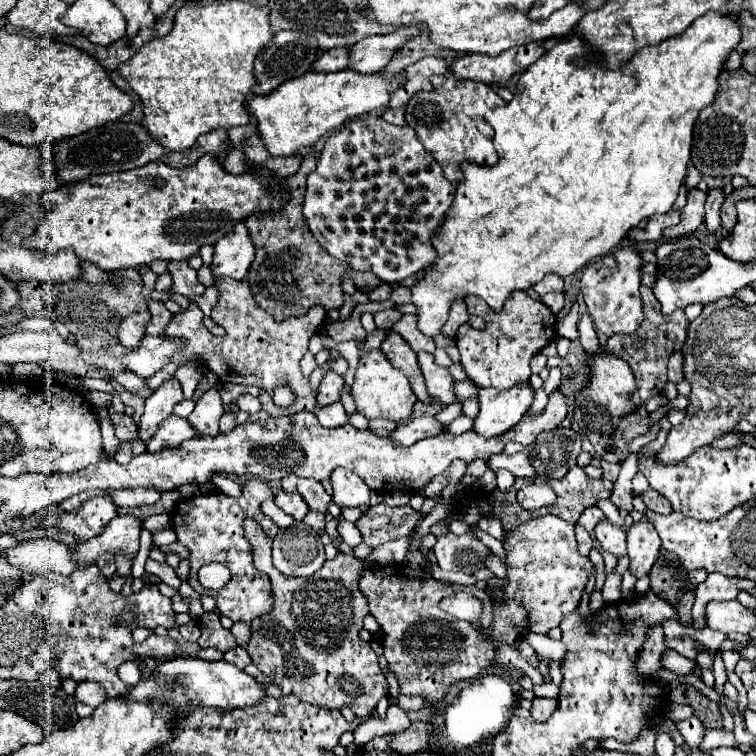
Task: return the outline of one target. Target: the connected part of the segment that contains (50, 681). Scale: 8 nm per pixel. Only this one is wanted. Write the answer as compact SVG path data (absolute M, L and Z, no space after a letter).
M48 669L43 672L38 681L44 686L50 686L50 688L60 688L61 686L61 679L54 669Z

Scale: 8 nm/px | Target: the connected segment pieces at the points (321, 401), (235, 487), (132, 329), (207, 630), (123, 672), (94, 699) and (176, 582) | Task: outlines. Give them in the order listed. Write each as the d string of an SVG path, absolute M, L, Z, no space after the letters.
M326 372L320 388L318 388L318 406L328 406L340 400L340 388L344 386L344 378L336 372Z
M213 476L211 483L224 494L239 498L241 496L241 485L223 476Z
M130 312L118 328L118 342L120 346L132 350L138 346L138 342L144 338L144 328L148 324L150 314L148 312Z
M202 614L198 620L198 626L202 630L202 636L198 638L200 648L216 648L216 650L230 650L234 646L238 646L234 642L234 636L230 630L224 630L218 616L216 614Z
M134 661L122 663L117 672L120 680L125 684L136 684L142 676L137 663Z
M84 680L84 682L78 682L78 688L74 692L74 700L96 708L106 700L106 690L104 690L104 686L100 686L100 682Z
M148 557L145 569L147 572L156 575L160 580L167 585L179 590L182 581L177 576L175 570L166 563L159 563Z

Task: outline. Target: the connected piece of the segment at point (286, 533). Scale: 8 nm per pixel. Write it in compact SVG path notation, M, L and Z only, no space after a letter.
M302 522L278 530L272 558L274 566L288 578L312 576L326 560L320 536Z

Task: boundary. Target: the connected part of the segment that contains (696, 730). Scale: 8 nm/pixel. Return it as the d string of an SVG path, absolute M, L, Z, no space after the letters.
M692 716L692 718L688 718L688 720L678 722L676 726L678 726L678 730L682 732L682 736L684 736L686 744L690 746L690 750L698 750L700 742L702 742L702 736L704 736L704 730L702 730L704 726L702 726L702 722L696 720L696 716Z

